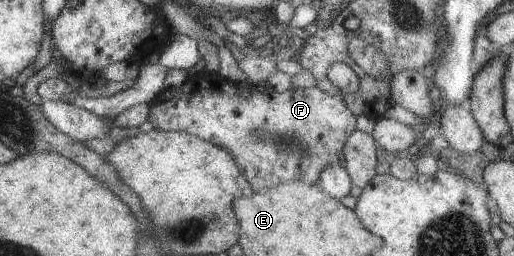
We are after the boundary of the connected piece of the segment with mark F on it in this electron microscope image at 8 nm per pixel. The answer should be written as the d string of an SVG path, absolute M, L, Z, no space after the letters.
M195 77L191 81L184 81L179 87L163 89L148 105L149 113L146 120L154 129L187 133L227 151L237 170L249 181L254 193L267 191L269 187L287 181L315 184L325 165L340 160L340 152L347 137L356 131L356 117L349 111L342 97L339 94L324 93L316 86L306 89L289 88L277 93L264 83L251 87L243 82L215 81L214 88L201 77Z

